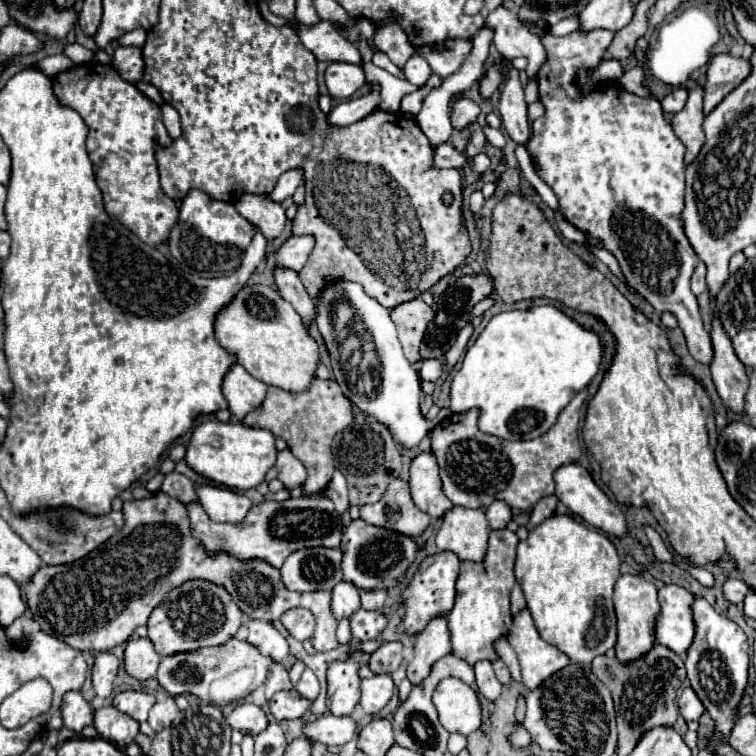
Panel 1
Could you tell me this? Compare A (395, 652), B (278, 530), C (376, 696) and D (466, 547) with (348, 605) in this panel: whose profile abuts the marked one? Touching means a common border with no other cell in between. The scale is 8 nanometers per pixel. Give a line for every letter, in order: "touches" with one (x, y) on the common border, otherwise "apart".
A: apart
B: apart
C: apart
D: apart

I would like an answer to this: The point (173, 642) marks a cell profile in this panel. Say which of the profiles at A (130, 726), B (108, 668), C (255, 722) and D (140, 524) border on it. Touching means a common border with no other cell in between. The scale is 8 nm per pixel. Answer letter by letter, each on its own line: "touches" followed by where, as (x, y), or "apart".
A: apart
B: apart
C: apart
D: touches (200, 579)

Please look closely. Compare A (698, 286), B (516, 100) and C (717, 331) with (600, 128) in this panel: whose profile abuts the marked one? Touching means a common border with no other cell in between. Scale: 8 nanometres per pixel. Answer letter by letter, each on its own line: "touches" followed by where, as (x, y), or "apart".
A: touches (689, 281)
B: touches (531, 134)
C: touches (712, 347)

